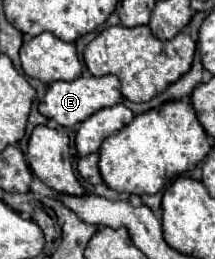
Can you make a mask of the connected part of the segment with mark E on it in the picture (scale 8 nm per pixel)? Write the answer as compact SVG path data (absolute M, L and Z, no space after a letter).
M81 76L73 82L53 82L45 94L45 98L39 104L39 112L55 122L59 122L65 128L73 128L87 120L91 114L95 114L101 108L113 106L121 102L121 92L119 92L119 80L117 76Z

